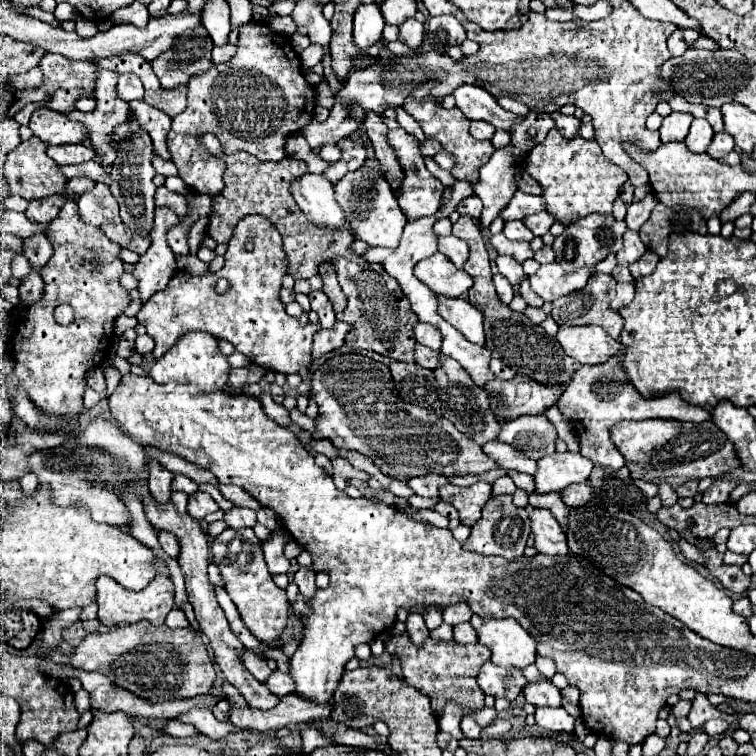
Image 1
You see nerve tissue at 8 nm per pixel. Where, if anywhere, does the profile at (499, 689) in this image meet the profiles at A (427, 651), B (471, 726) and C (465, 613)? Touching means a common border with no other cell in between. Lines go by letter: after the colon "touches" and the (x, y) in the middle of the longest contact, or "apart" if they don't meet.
A: touches (478, 674)
B: apart
C: apart

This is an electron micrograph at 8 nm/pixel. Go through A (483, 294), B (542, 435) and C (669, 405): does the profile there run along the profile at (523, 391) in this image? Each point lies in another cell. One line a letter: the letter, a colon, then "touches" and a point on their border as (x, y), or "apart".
A: touches (538, 382)
B: touches (522, 415)
C: touches (560, 394)

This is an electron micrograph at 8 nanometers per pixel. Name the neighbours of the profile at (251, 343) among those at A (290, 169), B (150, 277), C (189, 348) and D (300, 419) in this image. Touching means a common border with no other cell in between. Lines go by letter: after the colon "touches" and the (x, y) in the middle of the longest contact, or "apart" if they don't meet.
A: touches (276, 229)
B: touches (161, 289)
C: touches (184, 334)
D: apart

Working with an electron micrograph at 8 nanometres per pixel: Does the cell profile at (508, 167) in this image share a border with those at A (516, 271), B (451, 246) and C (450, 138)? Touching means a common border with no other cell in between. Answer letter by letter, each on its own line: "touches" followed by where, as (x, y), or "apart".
A: apart
B: apart
C: touches (482, 166)

